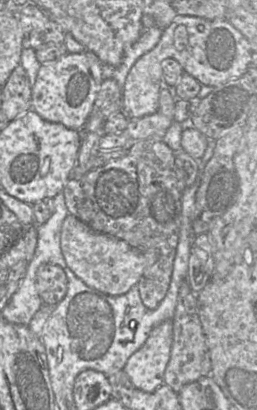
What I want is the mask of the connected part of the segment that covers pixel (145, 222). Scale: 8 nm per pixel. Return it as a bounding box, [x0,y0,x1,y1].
[62,140,184,309]

